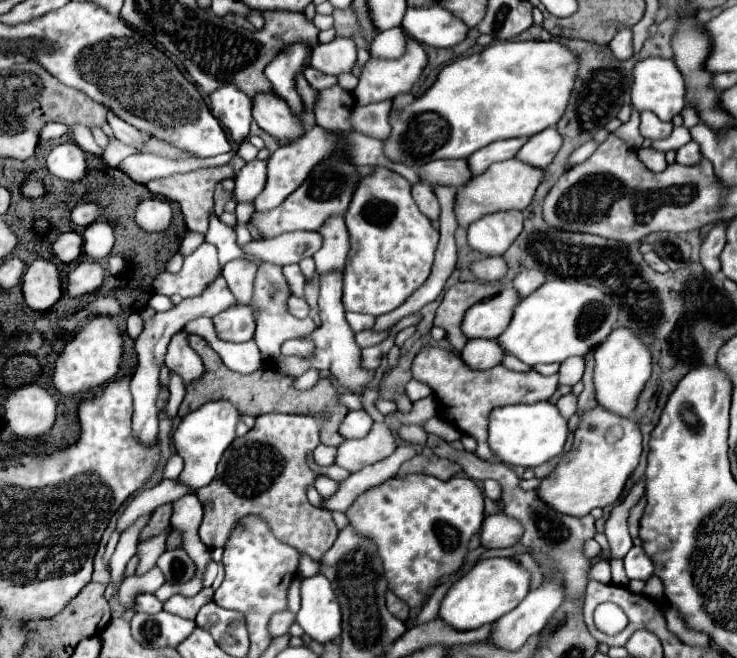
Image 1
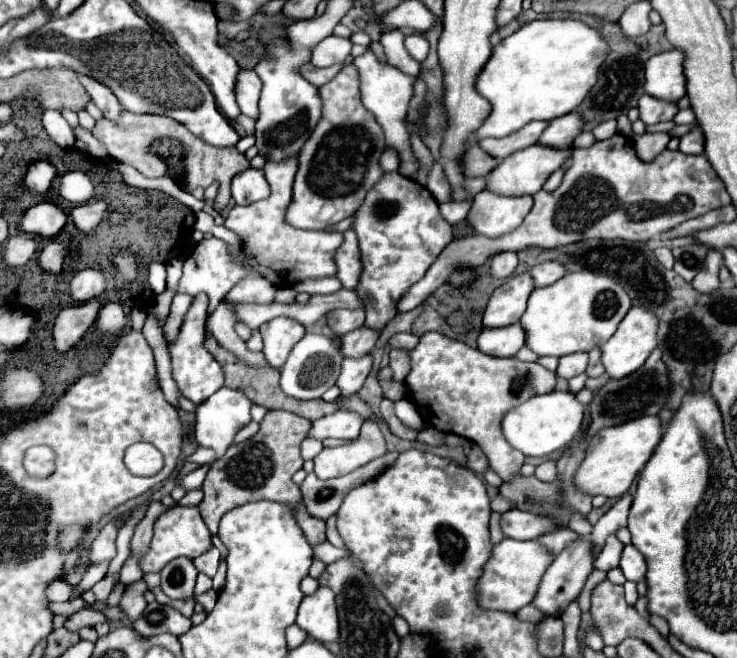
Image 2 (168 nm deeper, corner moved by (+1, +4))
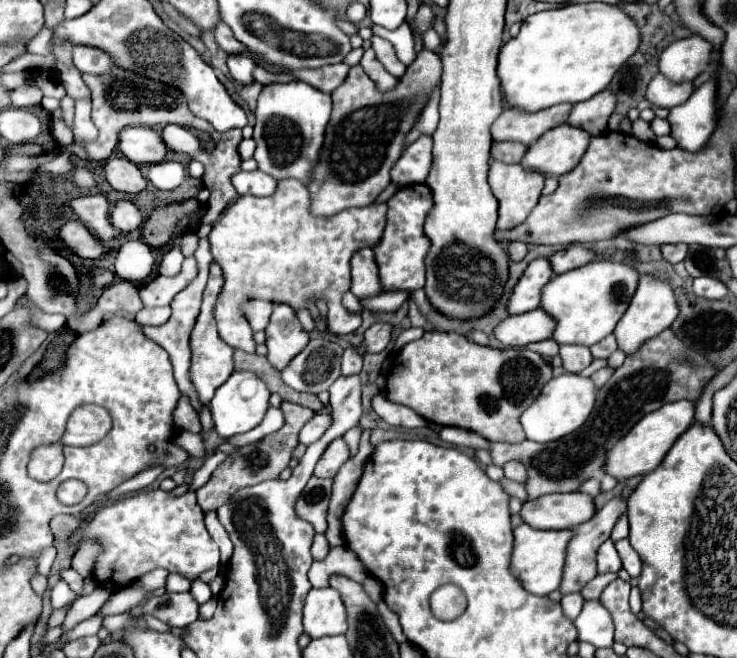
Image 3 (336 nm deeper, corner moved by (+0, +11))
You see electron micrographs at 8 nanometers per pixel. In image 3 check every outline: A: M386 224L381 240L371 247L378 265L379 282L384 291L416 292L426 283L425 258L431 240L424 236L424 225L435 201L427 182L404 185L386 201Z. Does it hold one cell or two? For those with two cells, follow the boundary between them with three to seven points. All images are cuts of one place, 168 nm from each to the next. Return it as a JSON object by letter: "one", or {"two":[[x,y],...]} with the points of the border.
{"A":"one"}

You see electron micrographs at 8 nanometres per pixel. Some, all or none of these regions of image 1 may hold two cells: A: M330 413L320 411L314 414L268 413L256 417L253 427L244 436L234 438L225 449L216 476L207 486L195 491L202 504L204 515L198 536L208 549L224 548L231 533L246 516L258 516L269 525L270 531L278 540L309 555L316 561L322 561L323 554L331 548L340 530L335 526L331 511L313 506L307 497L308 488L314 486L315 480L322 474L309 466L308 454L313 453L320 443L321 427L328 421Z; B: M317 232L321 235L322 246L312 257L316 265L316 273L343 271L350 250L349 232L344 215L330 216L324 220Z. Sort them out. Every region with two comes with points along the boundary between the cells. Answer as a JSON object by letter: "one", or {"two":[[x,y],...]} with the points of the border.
{"A":"one","B":"one"}

